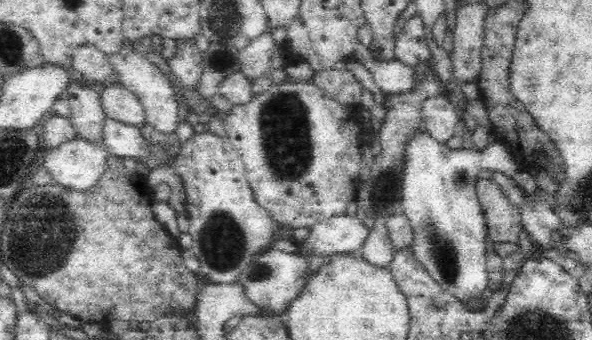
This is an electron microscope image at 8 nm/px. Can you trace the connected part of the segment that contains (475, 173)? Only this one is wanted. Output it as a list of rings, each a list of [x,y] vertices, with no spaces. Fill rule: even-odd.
[[[422,116],[409,121],[407,139],[403,149],[403,167],[399,177],[401,199],[399,205],[409,226],[411,226],[411,243],[409,250],[419,266],[448,293],[459,300],[467,300],[481,294],[488,283],[486,237],[488,223],[486,213],[477,193],[478,181],[490,171],[504,172],[513,176],[517,163],[511,151],[504,143],[493,144],[484,151],[469,149],[452,150],[433,137],[424,126]]]

